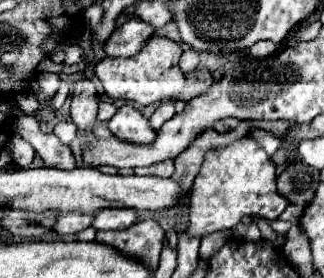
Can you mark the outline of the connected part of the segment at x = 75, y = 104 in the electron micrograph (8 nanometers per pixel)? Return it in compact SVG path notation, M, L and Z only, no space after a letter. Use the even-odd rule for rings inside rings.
M84 79L78 81L76 85L84 85L80 87L80 91L74 93L72 99L72 121L80 131L92 131L92 127L96 125L96 113L98 113L98 103L96 103L96 87L92 81Z

